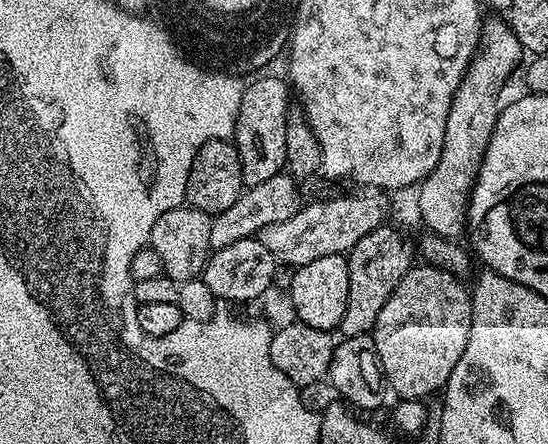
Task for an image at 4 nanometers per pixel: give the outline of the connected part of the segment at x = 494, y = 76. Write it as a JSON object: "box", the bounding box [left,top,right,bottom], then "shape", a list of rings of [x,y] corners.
{"box":[416,19,523,238],"shape":[[[483,19],[478,50],[466,67],[464,78],[452,98],[448,122],[444,122],[444,146],[440,150],[440,162],[436,162],[432,174],[428,174],[416,188],[418,212],[435,236],[458,238],[461,232],[463,235],[467,231],[466,206],[470,203],[470,191],[478,181],[478,171],[498,121],[498,95],[506,79],[513,74],[514,67],[523,63],[522,56],[522,44],[505,19]]]}

